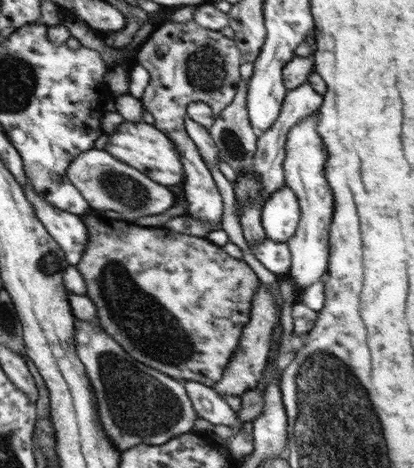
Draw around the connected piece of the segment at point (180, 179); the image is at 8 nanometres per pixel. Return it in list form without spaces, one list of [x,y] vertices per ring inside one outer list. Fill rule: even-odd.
[[[124,121],[110,134],[104,134],[103,140],[98,144],[106,152],[126,164],[134,164],[140,172],[146,172],[146,176],[154,176],[154,181],[164,186],[182,184],[185,180],[185,169],[181,152],[167,133],[158,129],[155,125],[142,122]]]

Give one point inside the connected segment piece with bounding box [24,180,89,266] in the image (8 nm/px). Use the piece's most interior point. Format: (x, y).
(69, 230)

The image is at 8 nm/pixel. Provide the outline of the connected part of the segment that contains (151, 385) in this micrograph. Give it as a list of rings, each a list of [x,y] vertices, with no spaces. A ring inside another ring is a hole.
[[[78,319],[78,352],[90,368],[90,381],[102,408],[102,429],[120,451],[140,444],[161,445],[195,431],[197,416],[185,386],[169,374],[138,364],[101,325]]]

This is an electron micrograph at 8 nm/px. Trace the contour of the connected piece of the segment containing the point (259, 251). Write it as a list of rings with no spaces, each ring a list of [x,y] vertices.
[[[265,238],[258,244],[250,244],[253,255],[275,275],[284,277],[291,267],[291,252],[287,243],[278,243]]]

